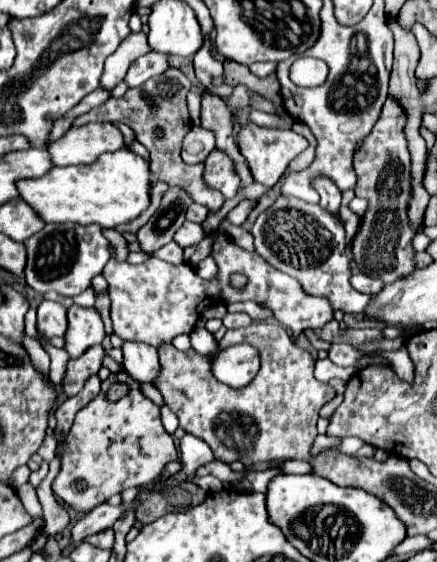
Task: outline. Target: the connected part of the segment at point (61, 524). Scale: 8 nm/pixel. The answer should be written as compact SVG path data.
M53 460L49 464L49 474L47 478L43 480L43 484L37 488L37 496L39 496L39 502L43 506L43 518L45 518L45 526L43 526L43 532L47 536L59 536L65 532L65 528L69 526L69 514L65 510L65 506L55 498L53 490L51 490L51 482L53 478L57 476L59 472L59 462Z

